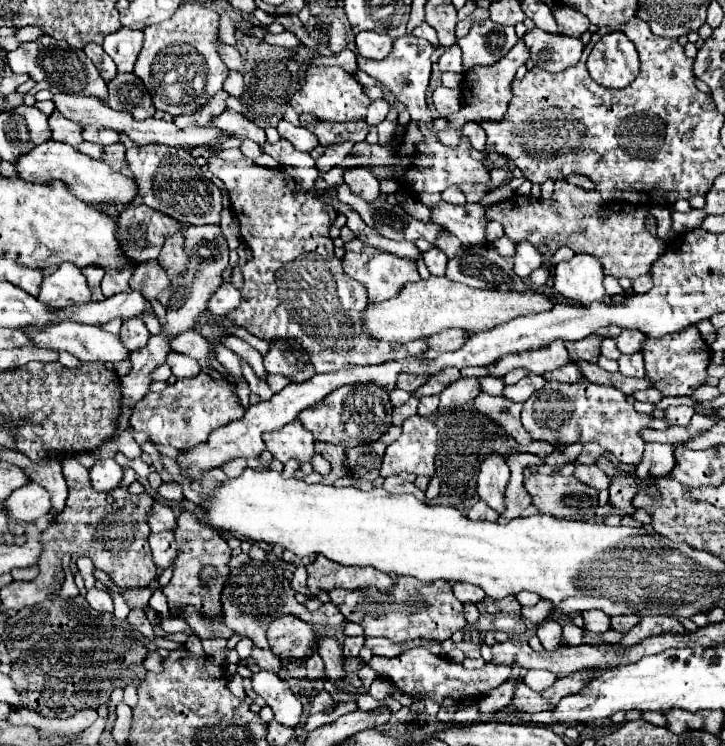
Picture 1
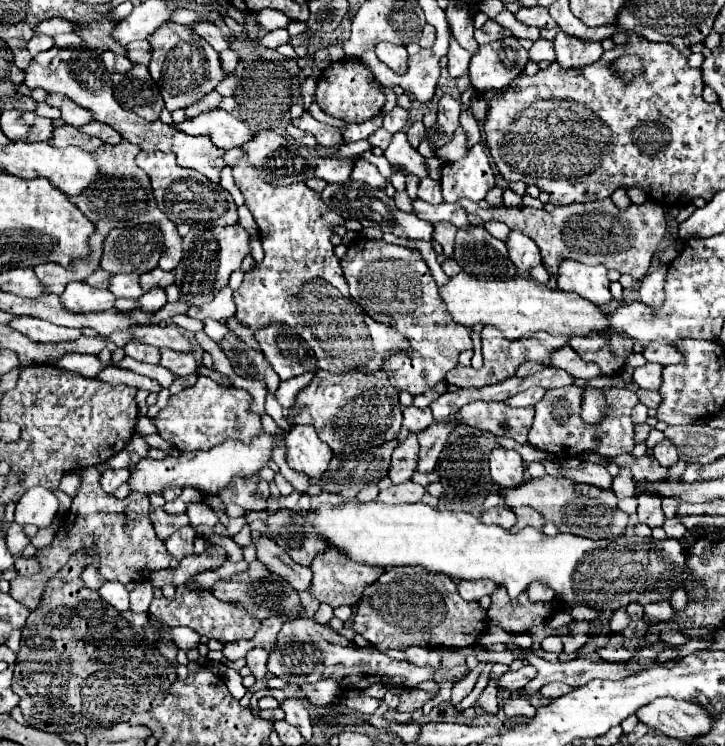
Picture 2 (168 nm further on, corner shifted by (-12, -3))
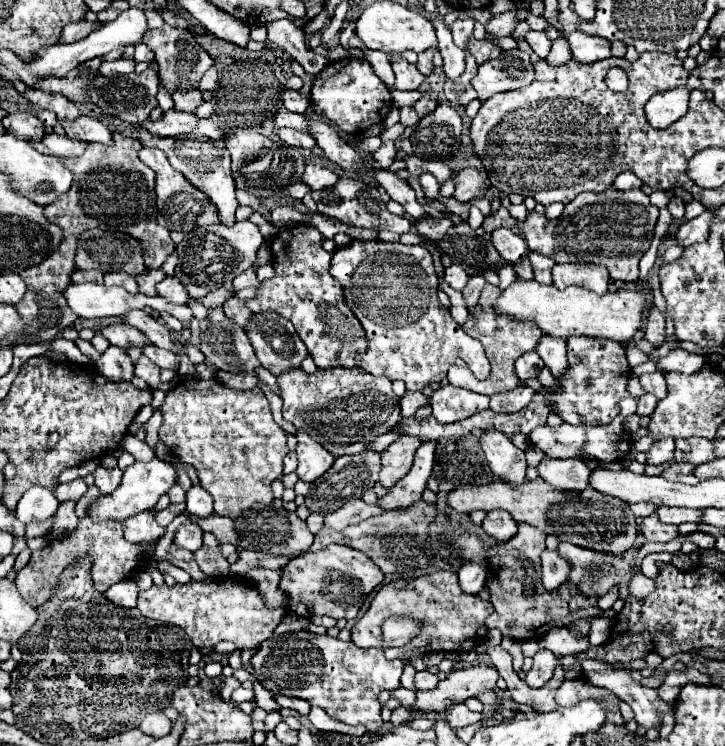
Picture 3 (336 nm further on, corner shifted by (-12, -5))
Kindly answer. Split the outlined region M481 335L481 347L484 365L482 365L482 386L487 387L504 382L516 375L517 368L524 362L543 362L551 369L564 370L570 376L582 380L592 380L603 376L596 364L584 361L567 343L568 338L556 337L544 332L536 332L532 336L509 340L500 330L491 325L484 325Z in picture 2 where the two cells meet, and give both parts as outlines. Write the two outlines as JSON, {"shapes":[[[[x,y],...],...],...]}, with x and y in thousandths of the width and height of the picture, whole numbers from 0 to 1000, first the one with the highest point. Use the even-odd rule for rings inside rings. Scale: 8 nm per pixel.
{"shapes":[[[[668,436],[663,449],[663,465],[668,489],[665,489],[665,517],[672,519],[695,512],[701,507],[712,503],[713,493],[723,485],[737,484],[757,488],[757,476],[768,465],[785,458],[783,453],[767,452],[750,445],[739,445],[734,450],[702,456],[690,446],[690,442],[677,436]]],[[[782,460],[761,471],[761,476],[757,476],[754,492],[778,496],[783,503],[797,508],[803,507],[808,512],[832,504],[822,488],[806,484]]]]}

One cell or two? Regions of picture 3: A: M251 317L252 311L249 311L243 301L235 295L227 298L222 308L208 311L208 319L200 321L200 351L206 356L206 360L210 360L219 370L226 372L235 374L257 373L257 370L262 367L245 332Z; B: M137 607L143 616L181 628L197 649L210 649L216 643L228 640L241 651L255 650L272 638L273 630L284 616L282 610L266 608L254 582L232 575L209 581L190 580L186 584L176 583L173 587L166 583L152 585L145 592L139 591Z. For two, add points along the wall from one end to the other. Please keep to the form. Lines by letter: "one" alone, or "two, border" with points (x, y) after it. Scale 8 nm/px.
A: two, border (222, 308), (223, 313), (233, 323), (244, 329)
B: one

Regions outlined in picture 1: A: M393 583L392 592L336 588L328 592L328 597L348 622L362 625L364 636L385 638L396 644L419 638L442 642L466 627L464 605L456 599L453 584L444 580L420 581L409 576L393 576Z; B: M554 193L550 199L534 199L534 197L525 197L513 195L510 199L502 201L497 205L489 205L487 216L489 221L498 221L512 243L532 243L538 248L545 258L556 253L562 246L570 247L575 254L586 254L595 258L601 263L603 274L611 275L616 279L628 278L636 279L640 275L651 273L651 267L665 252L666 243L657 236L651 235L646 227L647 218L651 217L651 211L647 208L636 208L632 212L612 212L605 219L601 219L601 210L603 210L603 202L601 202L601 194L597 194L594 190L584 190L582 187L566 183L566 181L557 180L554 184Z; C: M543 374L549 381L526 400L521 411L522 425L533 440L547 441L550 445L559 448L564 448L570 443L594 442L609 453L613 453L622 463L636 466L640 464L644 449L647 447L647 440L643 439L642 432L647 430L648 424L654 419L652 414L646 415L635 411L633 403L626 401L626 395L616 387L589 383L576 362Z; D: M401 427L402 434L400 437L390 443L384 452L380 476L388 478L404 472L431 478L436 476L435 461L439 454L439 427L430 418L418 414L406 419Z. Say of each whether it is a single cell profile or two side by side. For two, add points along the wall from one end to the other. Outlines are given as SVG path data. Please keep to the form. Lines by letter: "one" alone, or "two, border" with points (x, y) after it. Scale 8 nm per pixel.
A: one
B: one
C: two, border (584, 377), (578, 382), (570, 383), (549, 380)
D: one

